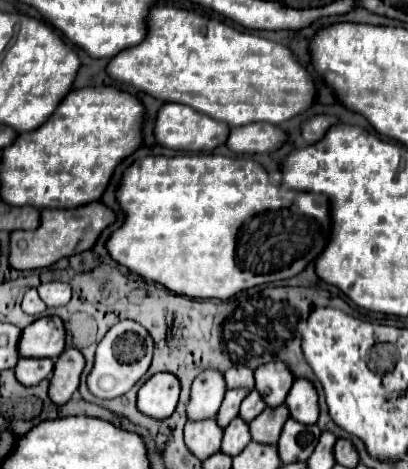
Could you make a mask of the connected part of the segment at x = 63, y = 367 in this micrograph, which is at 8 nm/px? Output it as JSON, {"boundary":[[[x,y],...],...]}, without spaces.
{"boundary":[[[68,347],[56,361],[54,365],[54,375],[50,381],[50,399],[56,405],[64,405],[74,391],[80,385],[80,375],[86,367],[86,359],[84,355],[76,349],[76,347]]]}

